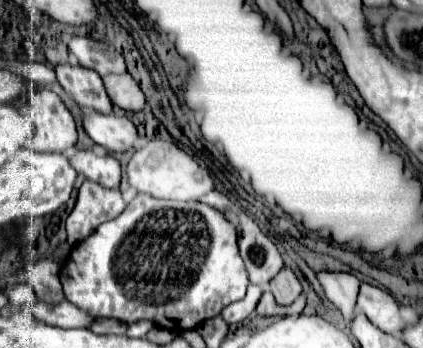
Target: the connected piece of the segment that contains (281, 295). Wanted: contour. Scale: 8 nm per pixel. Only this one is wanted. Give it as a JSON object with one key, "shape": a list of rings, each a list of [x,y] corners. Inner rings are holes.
{"shape":[[[282,268],[270,282],[270,290],[276,296],[276,300],[284,306],[296,300],[296,296],[302,292],[302,286],[294,272],[290,268]]]}

